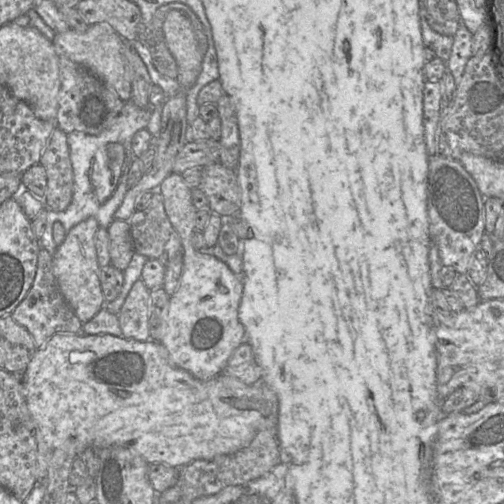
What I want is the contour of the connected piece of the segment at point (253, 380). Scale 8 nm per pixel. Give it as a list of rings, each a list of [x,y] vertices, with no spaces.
[[[247,341],[233,351],[221,374],[234,377],[246,385],[254,385],[261,381],[261,368]]]

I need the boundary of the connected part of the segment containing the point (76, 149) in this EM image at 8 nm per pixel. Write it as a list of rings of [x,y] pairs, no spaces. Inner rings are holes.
[[[128,100],[112,124],[100,134],[89,135],[80,131],[67,134],[74,175],[72,200],[63,211],[55,212],[47,209],[47,224],[44,234],[39,240],[40,248],[44,248],[54,255],[56,244],[53,238],[53,226],[55,222],[60,222],[66,233],[88,217],[94,217],[101,228],[108,228],[128,190],[127,176],[130,166],[136,158],[132,150],[133,136],[138,130],[147,127],[151,113],[152,108],[140,108]]]

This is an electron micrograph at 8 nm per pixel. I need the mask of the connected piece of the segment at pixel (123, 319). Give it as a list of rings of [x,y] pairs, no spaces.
[[[141,278],[130,289],[118,314],[119,325],[125,339],[137,341],[149,339],[150,291]]]

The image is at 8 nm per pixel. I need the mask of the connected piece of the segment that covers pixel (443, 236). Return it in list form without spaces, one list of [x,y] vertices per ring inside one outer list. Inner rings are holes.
[[[439,153],[430,156],[427,183],[427,210],[431,243],[435,243],[445,268],[467,274],[472,253],[485,233],[485,197],[462,164]]]

